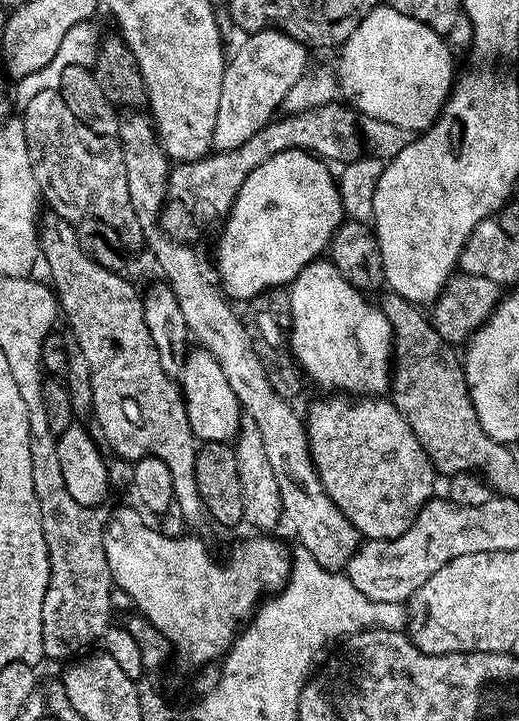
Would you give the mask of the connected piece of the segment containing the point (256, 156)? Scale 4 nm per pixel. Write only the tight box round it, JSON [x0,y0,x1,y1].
[160,102,366,246]

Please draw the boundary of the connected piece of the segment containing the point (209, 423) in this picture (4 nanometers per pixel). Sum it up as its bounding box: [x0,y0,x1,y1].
[178,346,242,444]

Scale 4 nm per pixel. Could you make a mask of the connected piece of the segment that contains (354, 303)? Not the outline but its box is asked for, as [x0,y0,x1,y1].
[288,258,394,398]

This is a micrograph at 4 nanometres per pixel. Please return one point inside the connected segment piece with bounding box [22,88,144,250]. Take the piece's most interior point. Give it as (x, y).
(81, 174)

